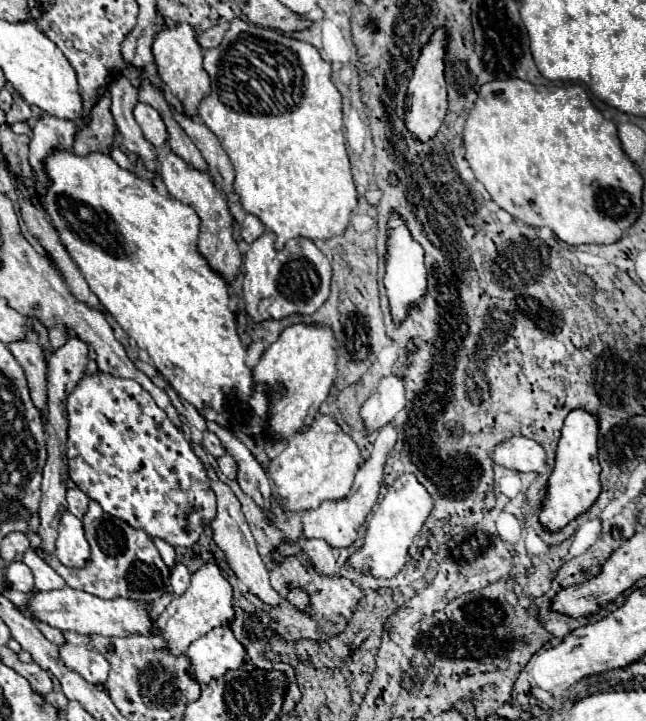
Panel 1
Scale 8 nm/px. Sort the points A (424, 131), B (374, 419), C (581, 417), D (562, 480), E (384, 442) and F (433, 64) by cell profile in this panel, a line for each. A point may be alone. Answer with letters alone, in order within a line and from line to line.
A F
B
C D
E

